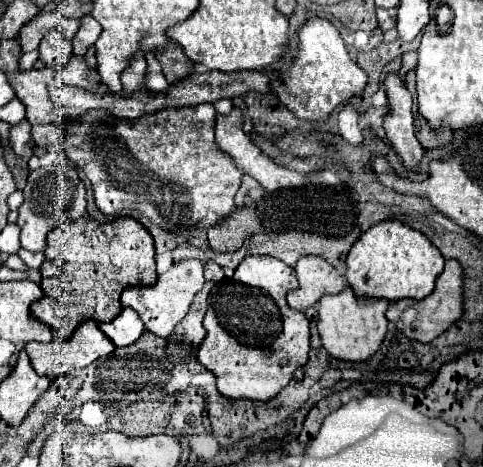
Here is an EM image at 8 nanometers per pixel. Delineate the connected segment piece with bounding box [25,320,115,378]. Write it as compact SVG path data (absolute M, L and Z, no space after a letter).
M87 320L73 336L69 342L59 342L53 340L51 344L41 344L41 342L29 342L25 346L29 358L31 358L31 364L35 368L35 372L39 376L49 376L49 378L61 378L65 374L69 374L71 370L77 370L77 368L85 368L89 366L91 362L95 362L97 358L101 358L101 354L111 354L115 350L115 346L107 340L107 336L99 330L99 326L93 322L93 320Z

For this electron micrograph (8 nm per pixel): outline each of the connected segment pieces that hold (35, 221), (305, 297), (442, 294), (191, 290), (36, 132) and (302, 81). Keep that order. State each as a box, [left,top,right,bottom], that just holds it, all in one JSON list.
[[17,164,87,252],[287,256,347,310],[387,260,463,342],[121,260,205,338],[31,126,65,146],[273,18,367,122]]

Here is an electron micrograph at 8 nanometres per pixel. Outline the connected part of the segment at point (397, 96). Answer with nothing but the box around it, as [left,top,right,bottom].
[385,74,425,172]

